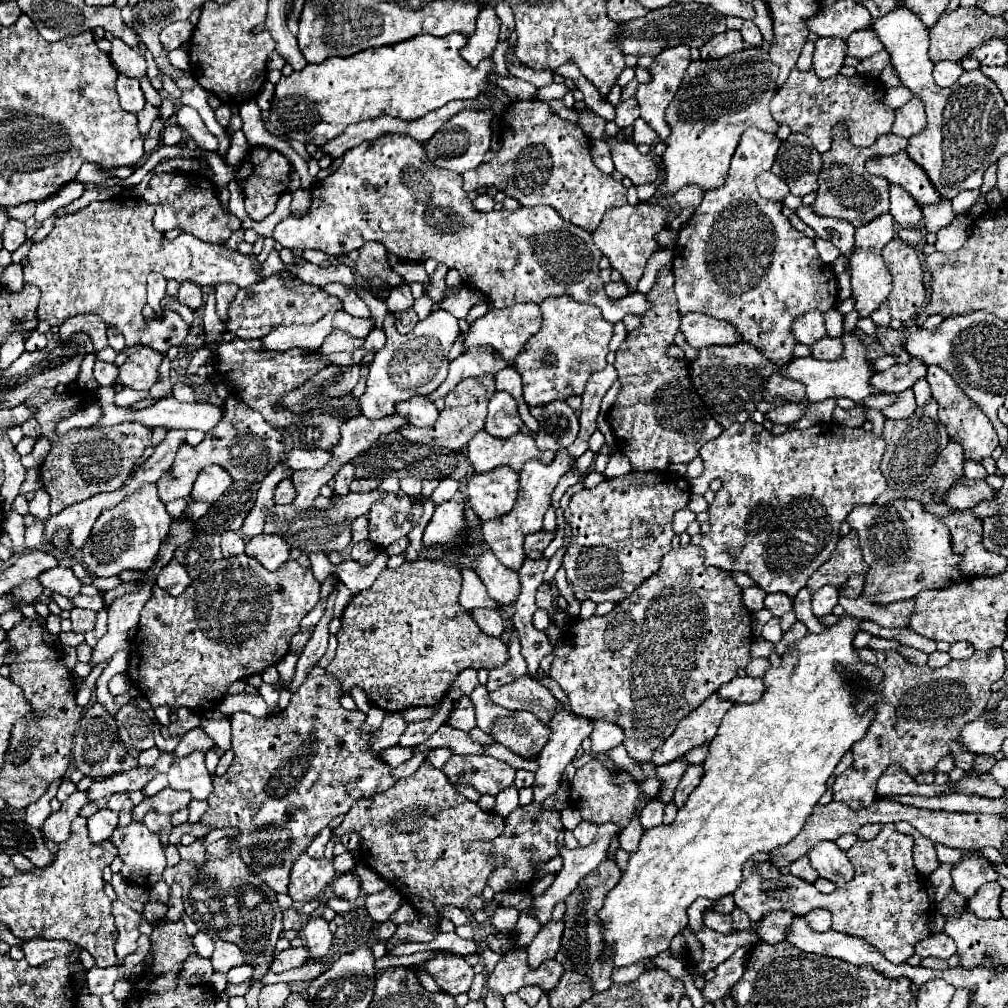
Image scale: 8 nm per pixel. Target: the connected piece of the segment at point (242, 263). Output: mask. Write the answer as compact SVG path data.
M116 197L116 199L108 199L108 201L92 201L88 207L80 209L80 211L74 213L74 215L56 217L54 229L48 233L48 237L46 237L44 241L32 245L32 249L30 249L30 253L28 253L28 265L24 267L24 281L26 281L26 283L32 283L32 285L38 285L38 287L40 287L40 293L42 293L40 303L38 303L38 321L48 321L52 327L60 327L68 317L74 317L74 315L80 315L80 313L96 313L96 315L100 315L100 317L104 319L104 323L106 323L108 327L112 327L114 331L118 331L120 335L124 335L126 347L130 349L130 347L136 347L136 345L138 345L140 333L144 331L144 325L146 325L146 323L144 323L144 317L142 317L142 309L144 309L144 305L146 305L146 281L148 273L154 271L154 273L164 275L166 279L176 279L178 283L190 279L190 281L194 281L194 283L198 283L198 285L202 285L202 287L204 287L204 285L212 285L212 287L214 287L214 285L220 285L220 283L236 283L238 287L250 287L250 285L262 281L262 265L256 265L256 261L258 261L256 255L244 255L244 253L240 253L240 251L236 251L236 249L228 249L228 247L224 247L224 245L206 243L206 241L202 241L202 239L190 237L190 233L180 235L180 237L176 237L174 241L166 241L164 235L154 229L152 217L154 217L154 205L142 201L142 197L138 197L138 199L134 199L134 197Z

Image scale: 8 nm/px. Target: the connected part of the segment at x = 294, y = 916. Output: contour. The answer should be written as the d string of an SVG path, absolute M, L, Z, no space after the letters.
M286 909L284 911L284 929L302 929L302 927L304 927L304 921L300 913L294 909Z

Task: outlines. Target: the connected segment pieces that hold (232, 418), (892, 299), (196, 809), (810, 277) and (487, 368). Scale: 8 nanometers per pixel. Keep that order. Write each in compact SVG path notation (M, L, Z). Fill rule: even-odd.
M228 397L224 403L224 417L218 421L218 425L212 431L206 433L204 441L196 447L188 443L182 443L178 447L170 469L156 483L160 501L170 503L174 499L188 499L188 493L192 491L192 483L196 481L196 475L200 473L202 467L212 463L220 465L222 469L228 469L234 481L262 483L264 477L270 473L270 469L274 469L284 461L286 457L284 447L286 447L284 437L276 429L272 429L260 413L248 409L248 405L236 401L236 397Z
M892 239L884 247L882 257L894 281L894 289L888 297L890 317L908 321L924 307L924 301L926 301L920 253L916 247L900 239Z
M192 799L190 805L188 805L188 809L190 809L190 821L198 823L200 817L204 815L204 811L208 809L208 803L206 803L206 801L196 801L196 799Z
M754 127L744 131L730 163L728 181L722 189L704 193L702 205L680 227L674 243L672 273L680 315L696 311L714 319L730 321L738 327L742 341L758 347L772 363L786 365L792 361L794 347L798 345L792 333L792 323L808 311L826 313L834 309L838 299L838 279L832 267L822 263L814 241L792 229L790 221L782 215L782 203L768 201L756 191L756 177L770 171L778 147L780 139L772 133L764 133Z
M472 349L472 353L464 353L450 363L450 373L446 381L436 391L432 391L428 399L436 401L440 397L446 397L446 393L452 391L462 379L482 377L488 373L496 375L500 369L504 369L504 361L500 361L500 357L492 353L492 349Z

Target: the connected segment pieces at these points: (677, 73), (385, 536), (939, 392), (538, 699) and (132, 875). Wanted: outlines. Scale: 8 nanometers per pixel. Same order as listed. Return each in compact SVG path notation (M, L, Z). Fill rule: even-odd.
M678 45L672 49L664 49L664 53L654 57L654 63L650 65L650 81L644 85L638 85L636 89L636 101L640 105L640 117L658 133L660 141L666 141L670 135L670 129L664 121L664 111L670 103L670 99L674 99L674 93L678 91L678 85L682 81L682 77L686 75L686 69L690 65L690 47L688 45Z
M402 491L388 493L384 501L378 501L368 511L368 521L370 521L370 541L386 549L400 537L408 535L416 521L422 517L422 499L412 499L404 495Z
M930 365L928 367L928 373L926 373L926 379L930 383L930 389L932 389L932 397L938 401L938 417L940 421L946 425L948 429L948 435L958 441L962 447L964 447L964 455L966 459L974 459L974 461L980 461L988 455L992 455L994 447L998 445L998 435L992 427L992 421L988 419L988 415L980 409L980 405L976 405L954 381L952 377L940 369L938 365Z
M530 675L492 691L490 701L512 711L530 711L544 725L550 725L550 719L558 707L558 699L548 689L542 689L542 685Z
M144 823L116 827L110 841L116 845L118 855L124 861L120 873L128 883L150 889L162 879L166 867L164 847L156 833L152 833Z

